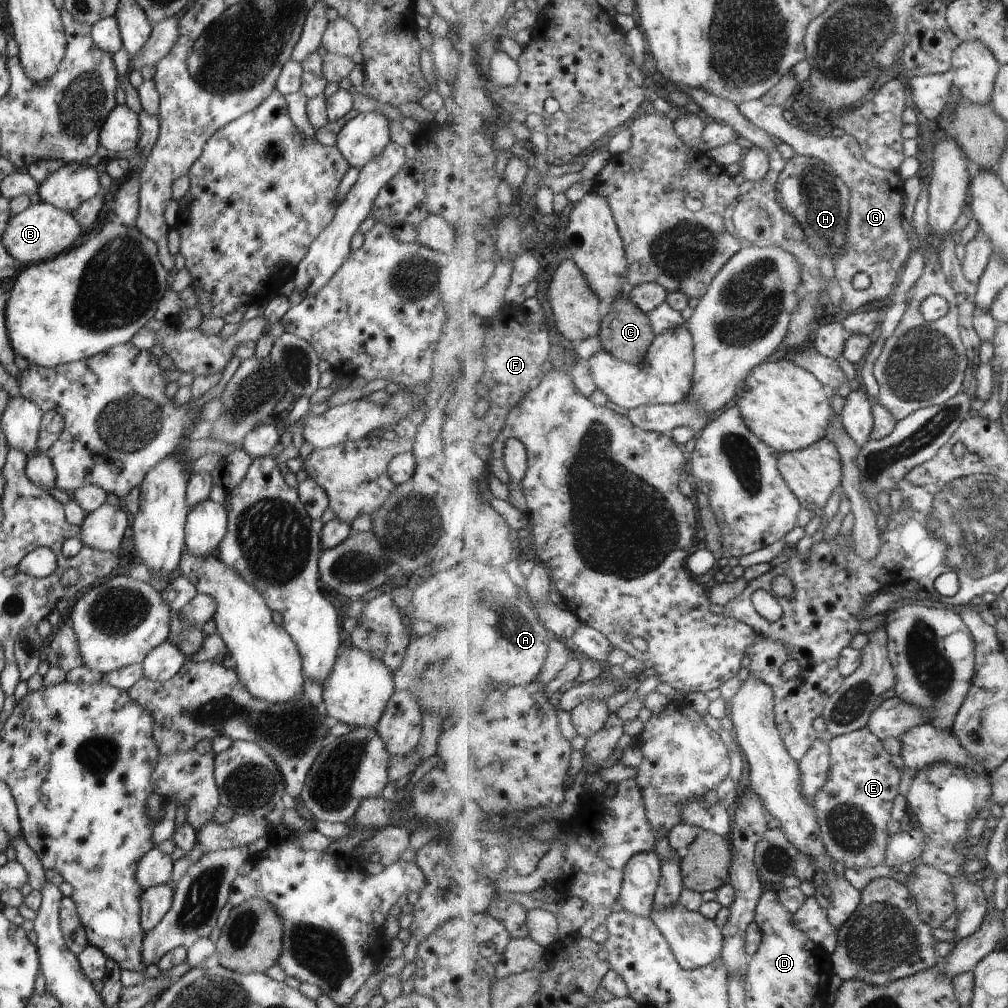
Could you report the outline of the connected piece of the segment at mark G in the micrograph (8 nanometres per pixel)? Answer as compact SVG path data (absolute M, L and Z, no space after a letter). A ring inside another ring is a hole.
M755 99L738 107L741 110L741 114L745 114L745 118L749 118L755 126L759 126L762 130L765 130L772 137L777 136L783 140L786 144L789 144L797 152L798 155L806 155L809 157L817 158L827 162L832 169L837 172L837 175L847 184L849 191L851 192L850 212L849 214L849 232L847 232L847 242L845 242L845 248L841 250L841 256L835 260L835 277L838 286L844 293L844 298L840 304L840 308L849 314L855 314L861 306L867 306L871 302L877 300L883 300L887 298L891 292L895 292L900 275L904 267L911 256L911 240L903 228L903 220L905 220L905 198L904 187L906 181L898 171L882 170L880 167L874 166L865 159L864 151L861 149L861 144L857 142L857 138L853 134L843 134L840 138L834 138L828 133L821 132L816 129L811 123L800 124L799 126L794 122L788 122L783 118L783 108L779 106L773 106L769 108L769 104L763 102L762 99ZM892 246L895 250L895 254L888 260L880 258L879 254L885 250L886 247ZM865 273L870 278L870 286L865 290L855 290L853 288L853 276L855 274Z

